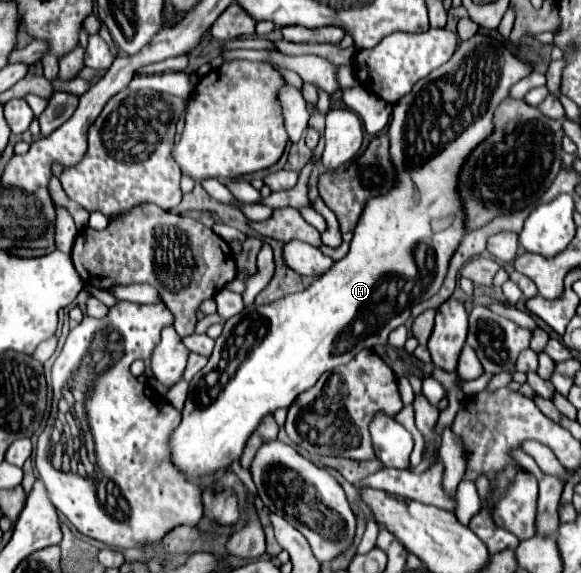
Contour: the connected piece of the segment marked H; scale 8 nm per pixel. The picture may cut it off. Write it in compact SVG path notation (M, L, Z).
M477 32L469 40L459 42L455 54L443 66L421 78L417 86L393 106L389 122L389 156L397 178L385 196L367 202L353 230L349 254L337 260L303 292L289 294L263 306L249 304L243 312L231 316L223 324L223 334L215 340L209 364L193 376L183 420L171 436L173 464L179 470L185 470L189 480L201 480L205 474L229 466L233 458L243 454L247 438L265 414L275 412L277 408L289 408L323 372L343 366L357 352L387 344L389 332L405 324L415 302L429 300L439 292L449 262L465 234L465 210L457 190L461 166L477 144L493 134L495 108L509 98L511 86L529 76L529 72L533 72L533 66L515 56L503 40Z

